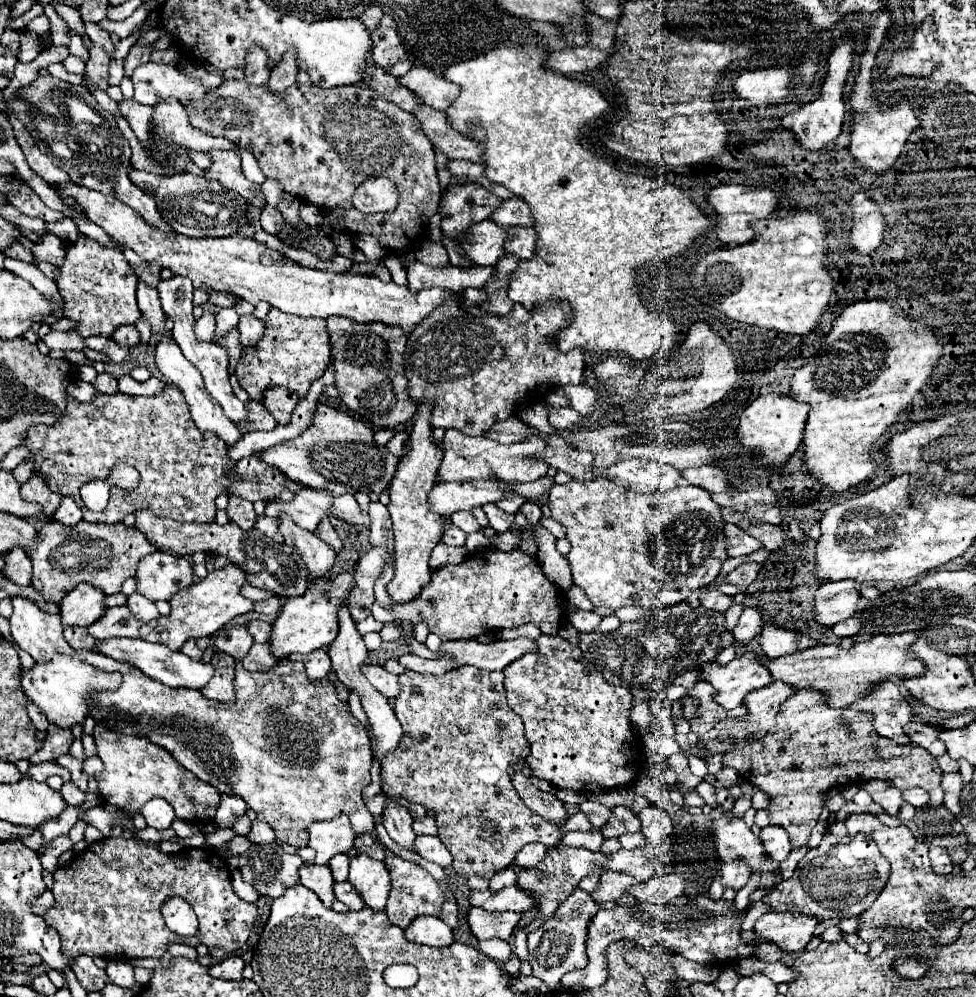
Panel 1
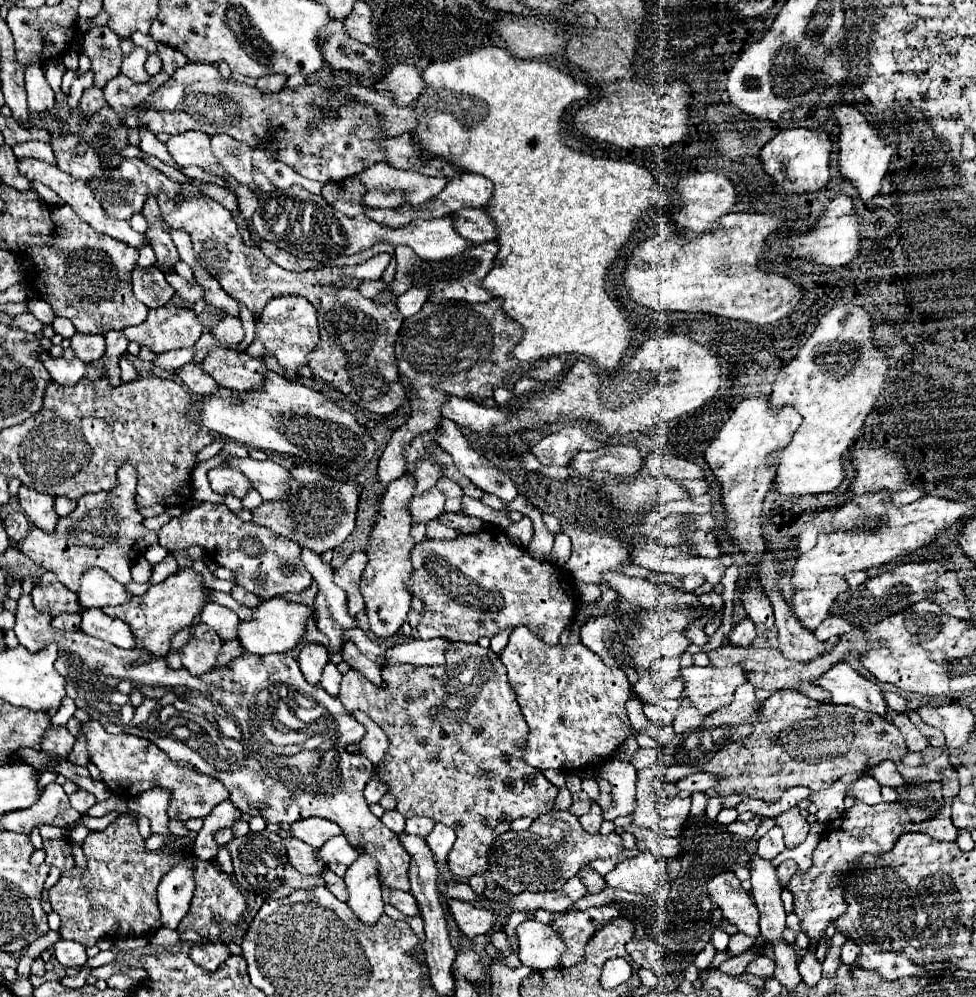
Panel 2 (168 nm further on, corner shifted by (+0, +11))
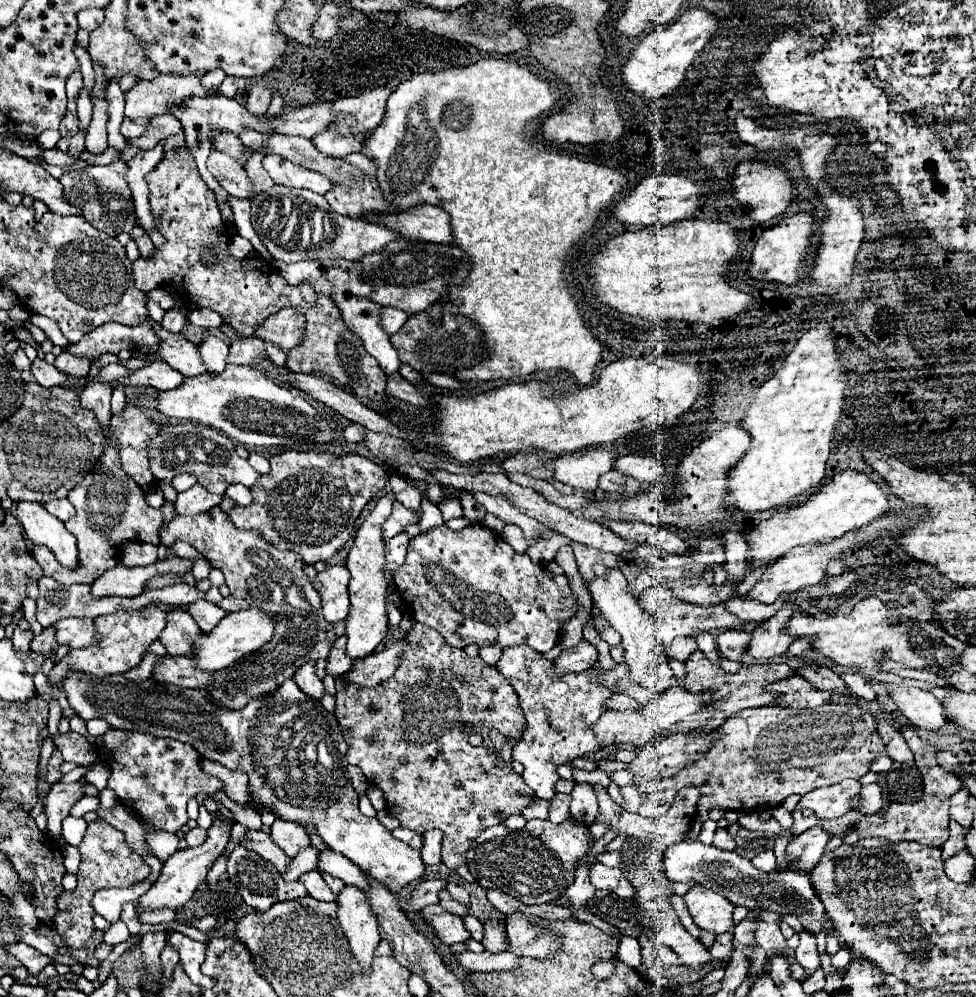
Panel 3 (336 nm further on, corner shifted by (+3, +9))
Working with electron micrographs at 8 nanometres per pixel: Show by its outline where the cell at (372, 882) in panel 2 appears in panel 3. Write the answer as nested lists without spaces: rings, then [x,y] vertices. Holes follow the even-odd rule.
[[[346,886],[338,894],[338,922],[348,938],[350,950],[356,958],[356,962],[362,966],[362,972],[370,970],[372,954],[380,942],[378,934],[378,922],[374,914],[370,912],[370,906],[366,902],[366,896],[356,886]]]

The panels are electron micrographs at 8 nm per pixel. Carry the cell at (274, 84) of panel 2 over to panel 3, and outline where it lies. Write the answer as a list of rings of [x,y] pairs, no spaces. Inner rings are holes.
[[[252,86],[248,90],[248,104],[246,104],[246,110],[250,114],[256,114],[256,116],[264,116],[266,110],[268,110],[268,104],[272,100],[272,92],[268,88],[262,88],[262,86]]]

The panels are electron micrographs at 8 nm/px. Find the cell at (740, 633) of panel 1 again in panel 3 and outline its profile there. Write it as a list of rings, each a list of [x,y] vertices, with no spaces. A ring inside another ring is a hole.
[[[726,630],[718,636],[716,648],[718,652],[728,660],[740,660],[744,654],[744,642],[748,642],[750,634],[744,634],[744,630]]]

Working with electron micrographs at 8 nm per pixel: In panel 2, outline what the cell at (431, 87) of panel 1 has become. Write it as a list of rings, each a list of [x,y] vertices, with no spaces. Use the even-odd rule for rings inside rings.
[[[401,62],[401,64],[393,66],[391,72],[387,74],[387,78],[381,80],[379,84],[375,84],[373,88],[395,92],[397,94],[397,104],[399,106],[409,106],[419,98],[419,94],[425,92],[427,84],[423,80],[423,72],[415,64]]]

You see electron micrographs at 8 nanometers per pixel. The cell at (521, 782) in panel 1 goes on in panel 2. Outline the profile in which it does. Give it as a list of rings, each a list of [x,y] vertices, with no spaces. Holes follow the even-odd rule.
[[[551,810],[549,814],[543,814],[541,820],[535,820],[533,826],[527,832],[505,832],[503,836],[499,836],[499,840],[495,840],[493,848],[491,848],[491,856],[489,856],[489,876],[495,880],[497,886],[509,890],[511,894],[521,894],[525,890],[529,892],[543,892],[543,888],[561,888],[565,884],[565,880],[569,880],[571,876],[575,876],[579,872],[579,868],[587,866],[591,860],[595,858],[617,858],[623,852],[623,840],[617,834],[597,834],[591,836],[581,828],[581,822],[575,814],[571,814],[569,810]]]

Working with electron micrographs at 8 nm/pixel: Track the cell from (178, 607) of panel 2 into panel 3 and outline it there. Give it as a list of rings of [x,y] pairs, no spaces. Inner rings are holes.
[[[144,606],[144,610],[134,612],[122,612],[120,614],[108,614],[94,620],[96,634],[98,634],[98,645],[89,646],[83,649],[71,649],[68,656],[64,656],[48,674],[48,684],[56,686],[60,684],[68,674],[72,672],[84,672],[92,674],[96,678],[112,676],[112,674],[124,674],[132,668],[136,668],[148,650],[148,646],[160,636],[160,630],[164,630],[166,622],[166,608],[156,606]]]

